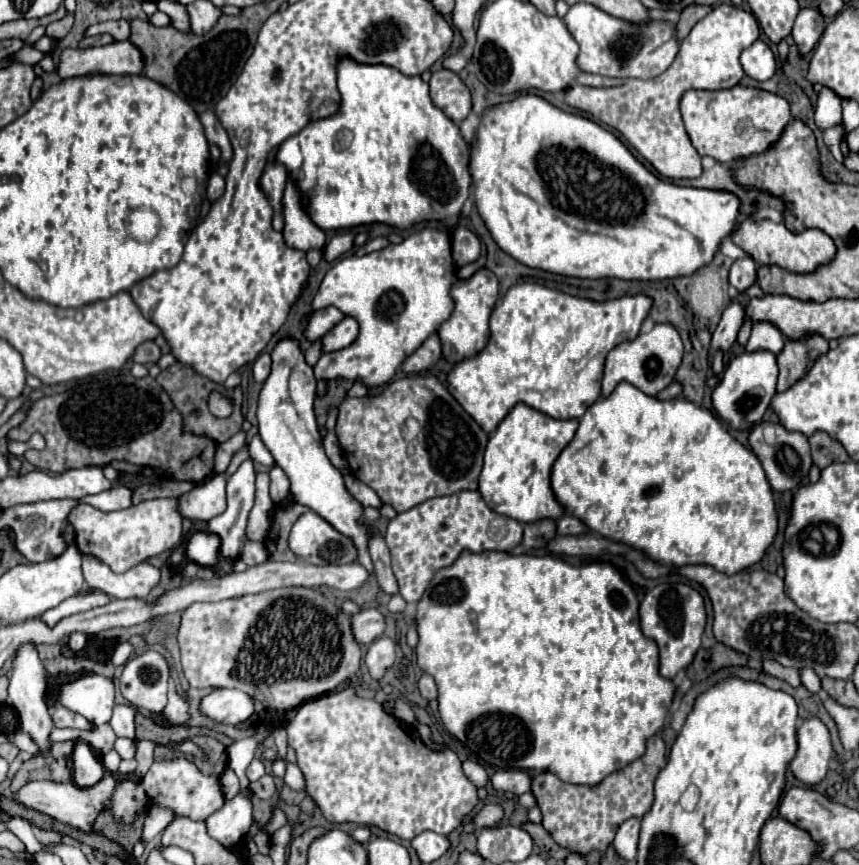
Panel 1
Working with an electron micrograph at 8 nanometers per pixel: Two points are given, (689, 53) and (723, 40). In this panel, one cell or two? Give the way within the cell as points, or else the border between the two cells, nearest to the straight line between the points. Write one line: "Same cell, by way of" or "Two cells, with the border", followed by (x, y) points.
Same cell, by way of (706, 51)

